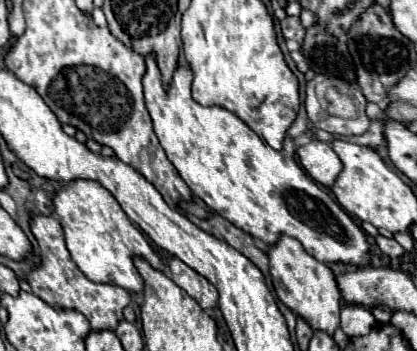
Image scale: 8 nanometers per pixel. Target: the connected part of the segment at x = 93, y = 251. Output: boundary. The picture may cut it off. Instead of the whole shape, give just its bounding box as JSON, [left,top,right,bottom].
[54,182,164,294]

